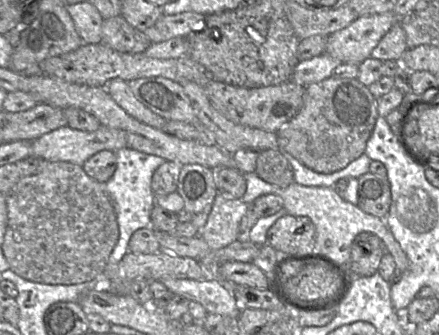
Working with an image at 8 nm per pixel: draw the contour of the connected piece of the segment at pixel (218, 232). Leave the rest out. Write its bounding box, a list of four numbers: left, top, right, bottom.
[200,192,248,251]

